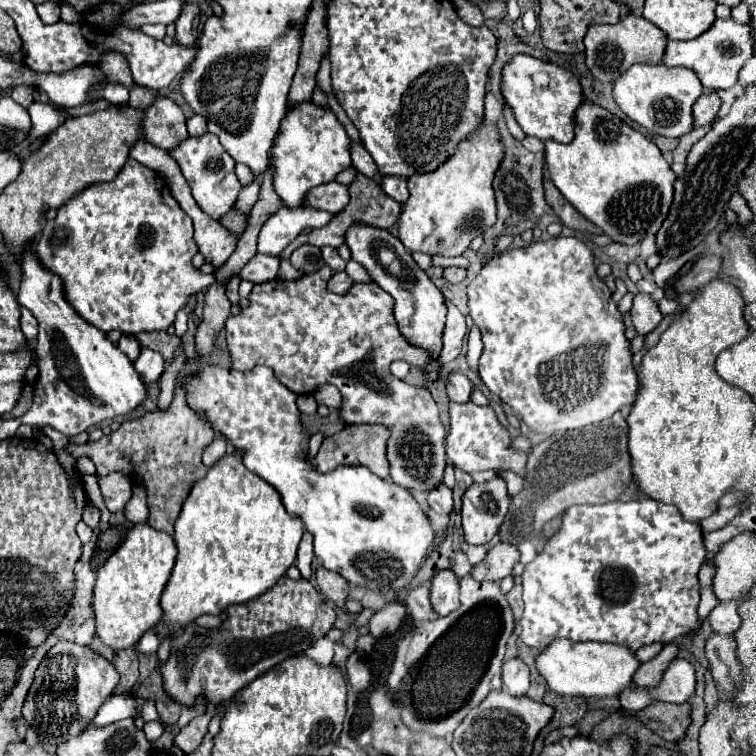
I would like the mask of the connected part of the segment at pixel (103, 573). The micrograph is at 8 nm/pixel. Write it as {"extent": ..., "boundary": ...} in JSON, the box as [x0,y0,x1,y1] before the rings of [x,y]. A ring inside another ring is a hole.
{"extent":[93,524,177,650],"boundary":[[[135,524],[123,544],[97,570],[93,610],[97,634],[109,648],[121,650],[137,644],[139,638],[159,622],[163,614],[159,598],[167,584],[175,558],[177,546],[173,542],[173,536],[153,530],[147,524]]]}

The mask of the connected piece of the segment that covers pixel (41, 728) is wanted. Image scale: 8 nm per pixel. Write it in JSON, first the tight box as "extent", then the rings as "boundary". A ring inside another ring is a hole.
{"extent":[23,640,119,746],"boundary":[[[59,640],[43,658],[35,672],[33,686],[25,698],[23,718],[49,746],[59,746],[77,736],[91,724],[101,704],[113,694],[119,684],[119,672],[107,658],[95,654],[89,646],[79,646],[69,640]]]}

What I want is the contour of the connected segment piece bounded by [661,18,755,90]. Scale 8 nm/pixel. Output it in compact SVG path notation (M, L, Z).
M715 20L715 24L695 40L689 42L669 42L663 64L665 66L683 66L697 74L703 88L711 90L727 90L737 82L737 74L743 64L753 56L753 46L749 42L749 32L743 32L743 24L727 20Z

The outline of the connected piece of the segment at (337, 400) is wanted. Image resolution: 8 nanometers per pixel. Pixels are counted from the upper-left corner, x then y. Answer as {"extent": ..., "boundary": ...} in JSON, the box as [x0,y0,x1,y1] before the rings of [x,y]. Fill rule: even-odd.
{"extent":[315,384,343,410],"boundary":[[[325,384],[325,386],[319,386],[319,388],[315,390],[315,400],[317,400],[317,404],[325,404],[325,406],[329,406],[331,410],[337,410],[337,408],[341,408],[343,396],[341,396],[341,392],[339,392],[335,386]]]}

